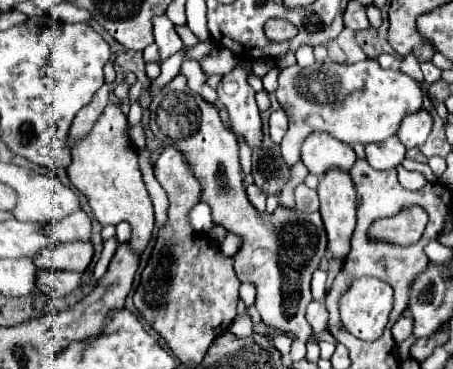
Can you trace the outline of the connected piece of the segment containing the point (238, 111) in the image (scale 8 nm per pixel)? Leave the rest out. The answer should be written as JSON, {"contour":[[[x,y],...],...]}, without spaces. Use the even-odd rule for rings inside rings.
{"contour":[[[242,64],[236,66],[230,74],[222,76],[222,82],[216,88],[218,102],[228,110],[230,128],[234,134],[244,138],[250,150],[260,146],[262,118],[254,100],[254,90],[246,82],[246,72]]]}

